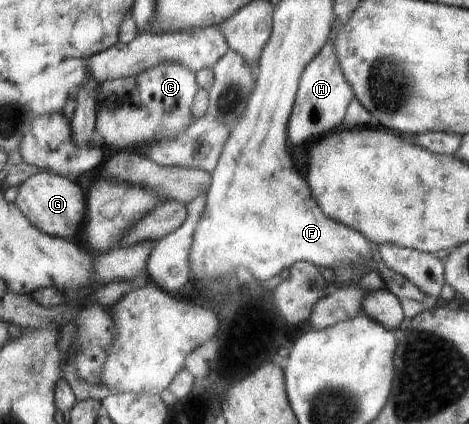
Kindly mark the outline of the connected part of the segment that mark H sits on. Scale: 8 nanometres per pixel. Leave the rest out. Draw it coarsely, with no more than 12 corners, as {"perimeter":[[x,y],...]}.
{"perimeter":[[330,39],[306,65],[288,129],[295,147],[341,127],[357,96]]}

